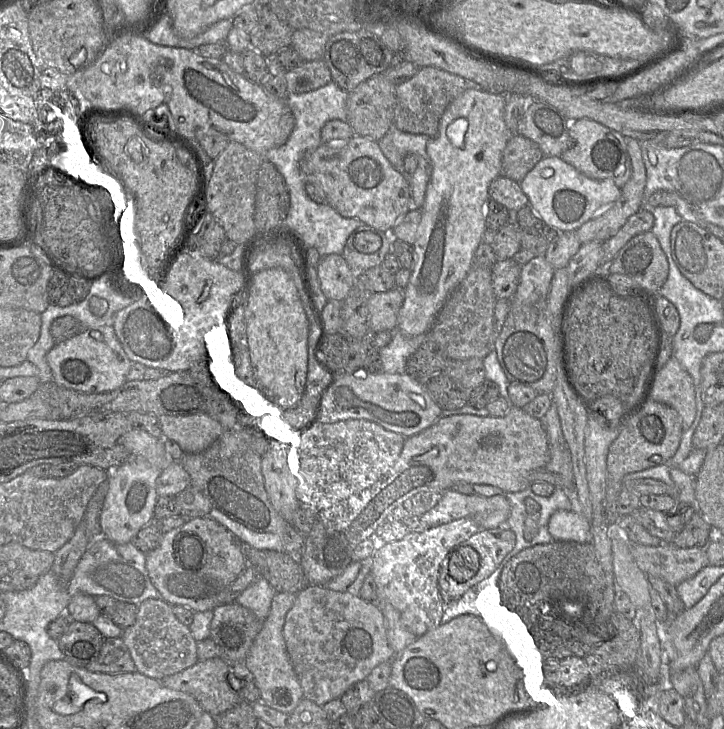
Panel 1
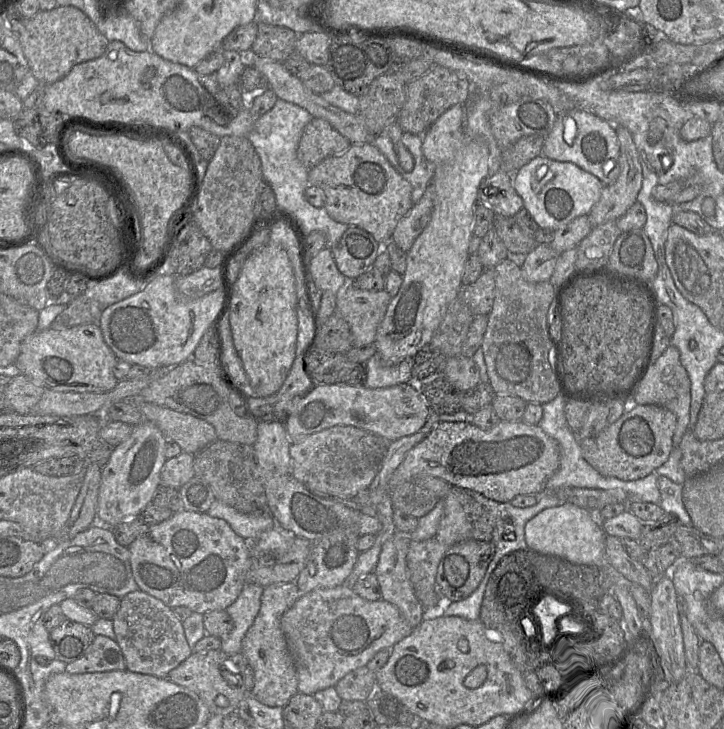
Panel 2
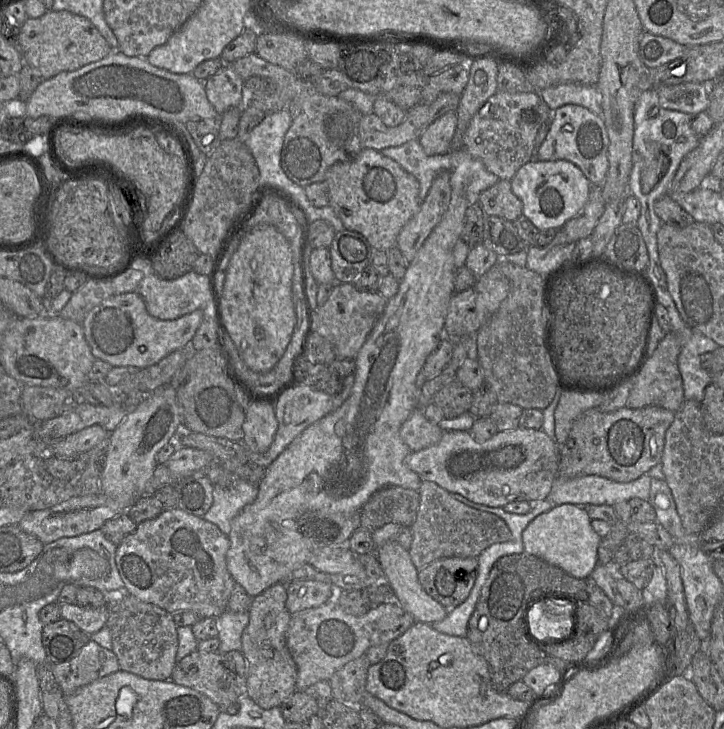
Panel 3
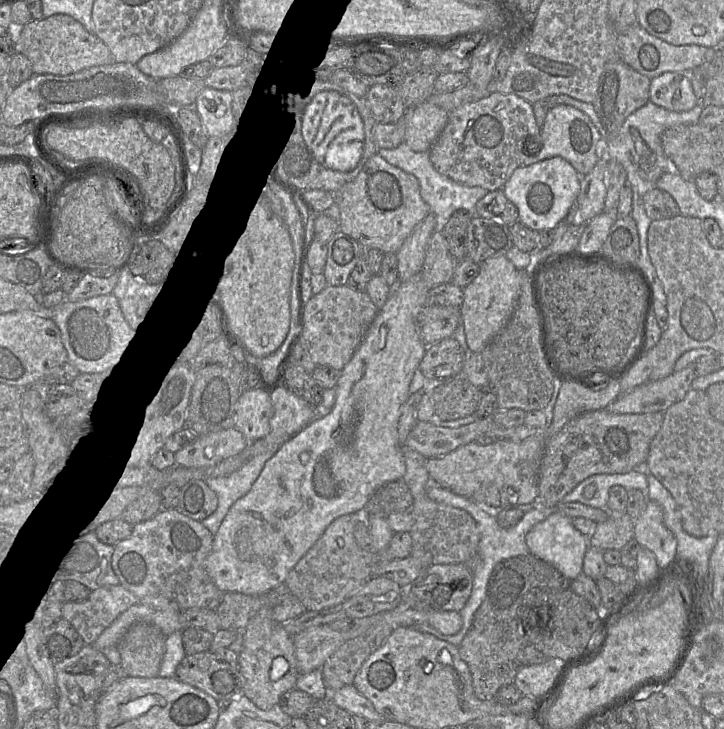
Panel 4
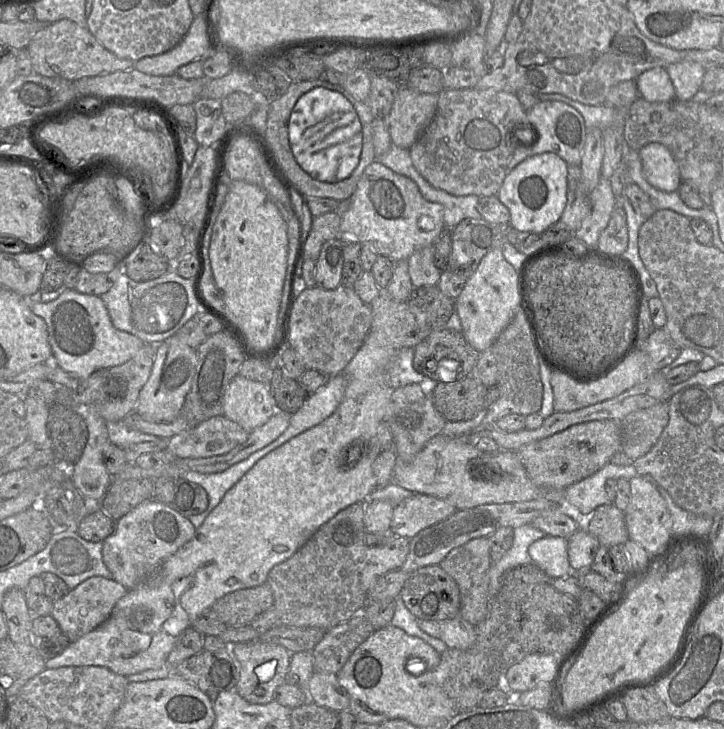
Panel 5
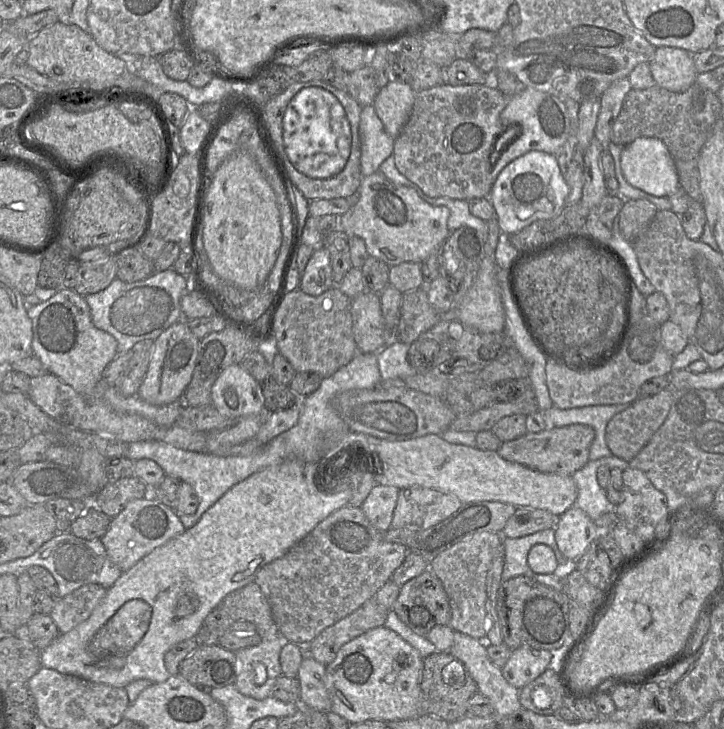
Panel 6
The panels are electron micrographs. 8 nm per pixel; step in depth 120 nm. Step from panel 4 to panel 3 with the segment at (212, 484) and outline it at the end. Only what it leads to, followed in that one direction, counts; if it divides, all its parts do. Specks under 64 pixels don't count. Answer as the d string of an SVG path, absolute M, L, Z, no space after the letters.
M236 480L230 486L213 486L213 504L202 518L215 524L224 534L231 530L232 520L258 495L258 485Z

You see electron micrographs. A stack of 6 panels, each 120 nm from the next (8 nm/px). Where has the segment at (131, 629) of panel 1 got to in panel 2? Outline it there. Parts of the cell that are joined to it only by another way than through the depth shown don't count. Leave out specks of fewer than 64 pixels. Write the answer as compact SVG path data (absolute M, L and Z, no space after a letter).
M140 590L129 593L120 600L119 610L112 623L116 642L125 659L126 670L168 678L169 672L193 653L186 640L183 623L177 619L172 608Z

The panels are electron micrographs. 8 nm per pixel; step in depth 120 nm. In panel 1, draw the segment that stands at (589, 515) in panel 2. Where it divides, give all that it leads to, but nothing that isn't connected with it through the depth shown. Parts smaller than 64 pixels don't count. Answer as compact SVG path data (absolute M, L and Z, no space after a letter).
M572 510L554 513L549 520L548 530L554 541L591 543L590 525L587 518Z

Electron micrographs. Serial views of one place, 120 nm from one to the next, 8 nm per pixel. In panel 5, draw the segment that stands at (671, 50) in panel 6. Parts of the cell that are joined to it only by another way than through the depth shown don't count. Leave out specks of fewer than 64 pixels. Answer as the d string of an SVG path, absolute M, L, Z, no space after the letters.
M682 60L666 66L666 71L675 88L676 98L691 100L702 88L706 69L695 61Z

